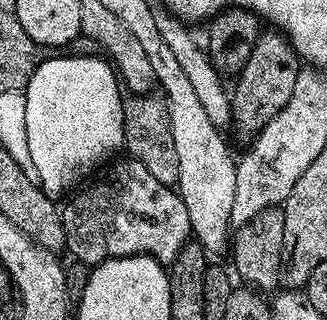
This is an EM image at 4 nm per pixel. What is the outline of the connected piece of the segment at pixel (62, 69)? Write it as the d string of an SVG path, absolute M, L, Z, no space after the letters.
M66 54L52 56L55 56L52 60L51 57L44 59L37 66L27 83L25 130L29 134L29 158L33 158L33 167L37 169L39 187L45 195L60 198L78 189L98 164L106 165L116 155L114 152L124 147L125 96L114 67L106 59Z

